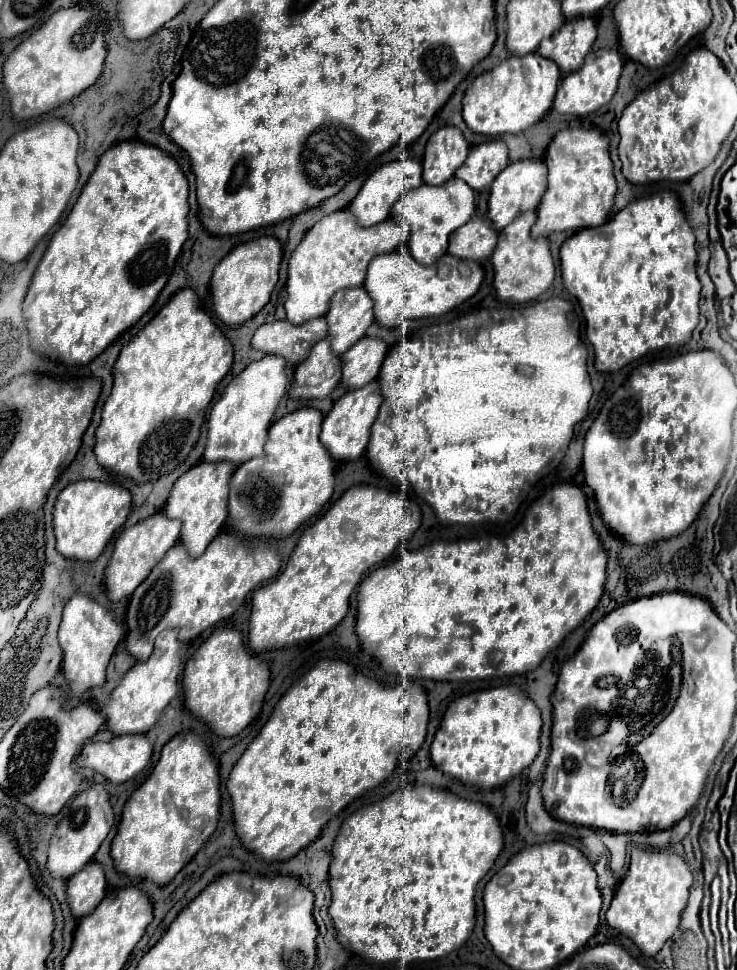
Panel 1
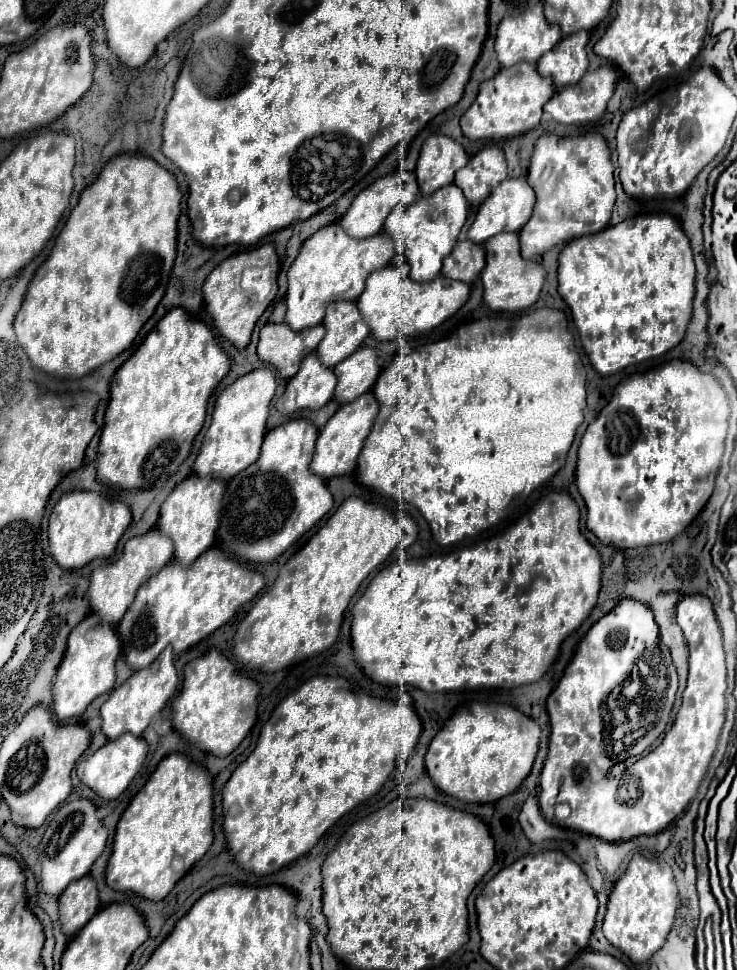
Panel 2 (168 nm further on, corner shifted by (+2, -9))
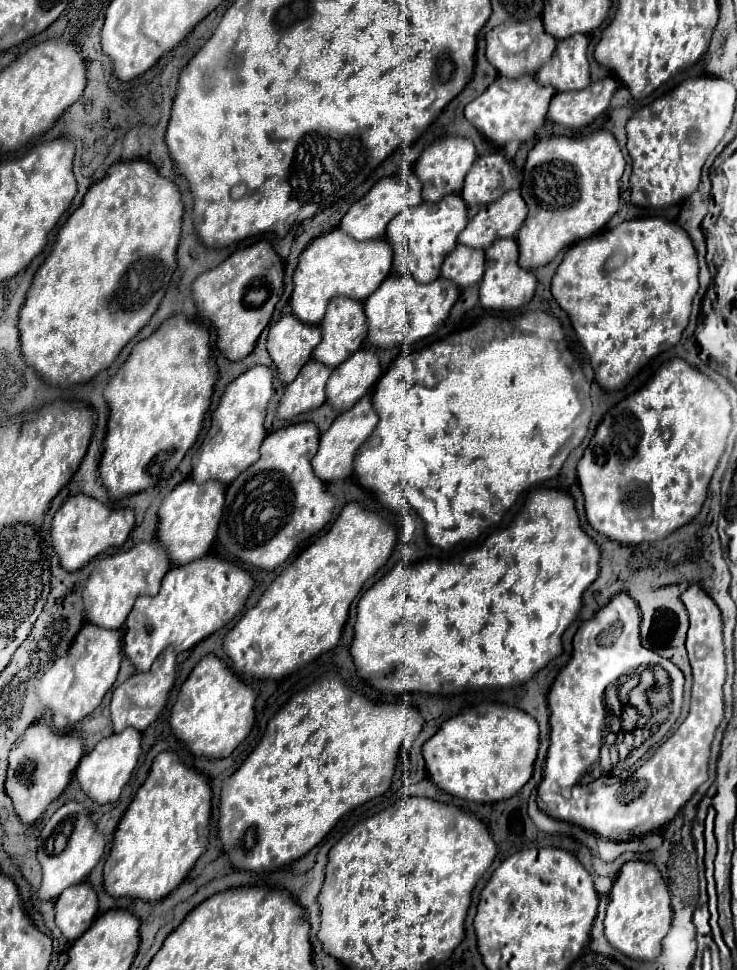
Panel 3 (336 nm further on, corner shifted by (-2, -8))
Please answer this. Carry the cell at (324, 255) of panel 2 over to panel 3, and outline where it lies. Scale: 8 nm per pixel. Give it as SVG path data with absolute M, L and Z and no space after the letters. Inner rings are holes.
M332 230L308 244L300 254L298 268L294 272L294 292L290 306L300 322L318 326L324 318L326 306L336 296L352 300L366 300L390 274L392 268L392 246L386 240L364 240L358 242L342 230Z

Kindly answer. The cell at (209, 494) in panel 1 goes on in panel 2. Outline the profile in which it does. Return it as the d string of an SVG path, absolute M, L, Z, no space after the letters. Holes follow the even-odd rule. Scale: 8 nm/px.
M190 475L188 479L178 483L174 487L174 491L162 503L158 531L168 535L174 541L174 559L182 567L192 565L198 555L202 555L208 547L212 547L214 537L216 537L216 529L220 523L224 489L226 489L226 483L222 479Z

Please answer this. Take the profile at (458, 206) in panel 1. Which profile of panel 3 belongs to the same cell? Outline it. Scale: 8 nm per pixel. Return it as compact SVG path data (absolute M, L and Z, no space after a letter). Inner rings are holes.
M448 194L440 202L422 202L420 206L406 208L400 214L396 214L390 224L386 226L386 240L390 246L400 254L402 260L398 260L396 266L402 266L412 272L416 282L434 282L440 276L440 266L444 258L454 250L458 232L464 230L468 224L466 216L466 204L458 194Z

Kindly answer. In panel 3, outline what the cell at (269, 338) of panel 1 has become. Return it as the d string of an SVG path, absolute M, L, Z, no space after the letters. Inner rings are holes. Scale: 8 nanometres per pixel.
M294 314L282 316L272 324L266 348L284 384L290 384L298 376L300 368L310 360L312 350L320 344L320 338L322 332L318 326L302 324Z

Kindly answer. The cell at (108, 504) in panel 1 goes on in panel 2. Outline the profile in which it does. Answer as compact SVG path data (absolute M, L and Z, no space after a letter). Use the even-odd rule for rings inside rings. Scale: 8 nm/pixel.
M92 491L64 493L50 515L50 553L62 569L80 569L94 559L108 559L130 521L130 507L124 501L110 501Z

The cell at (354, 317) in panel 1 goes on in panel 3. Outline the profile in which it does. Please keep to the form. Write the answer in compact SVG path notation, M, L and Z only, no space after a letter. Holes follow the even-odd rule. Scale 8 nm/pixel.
M332 298L320 330L322 342L312 352L312 358L336 368L350 358L350 354L358 352L366 340L366 316L362 302Z

